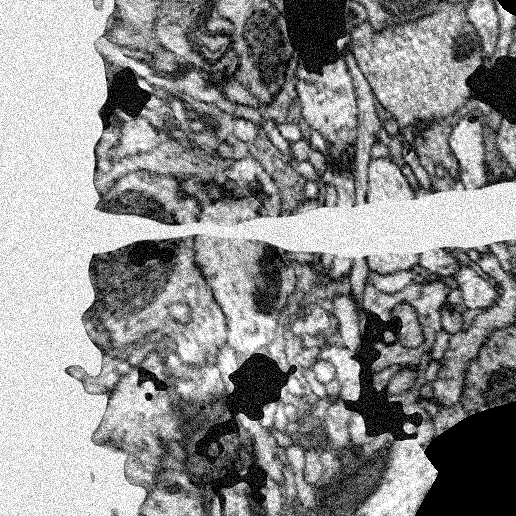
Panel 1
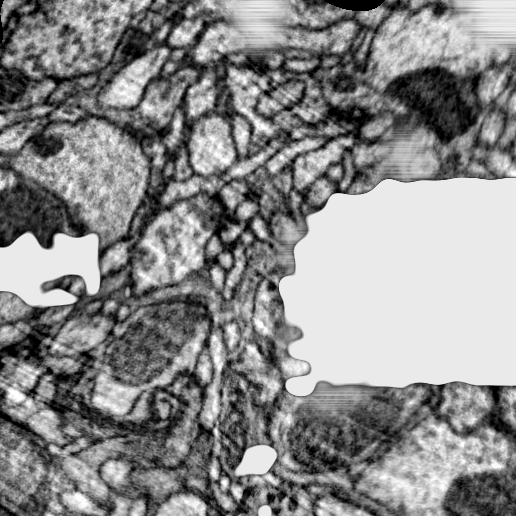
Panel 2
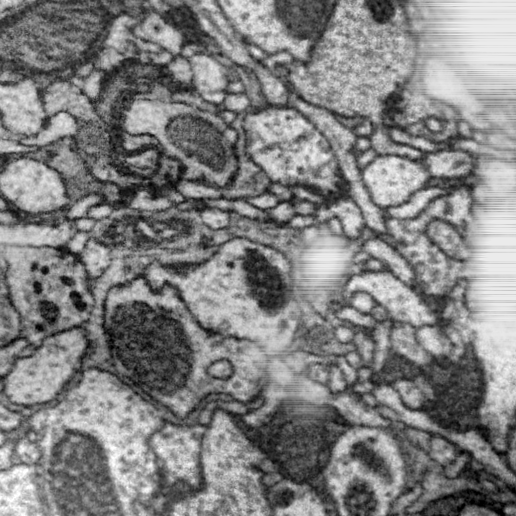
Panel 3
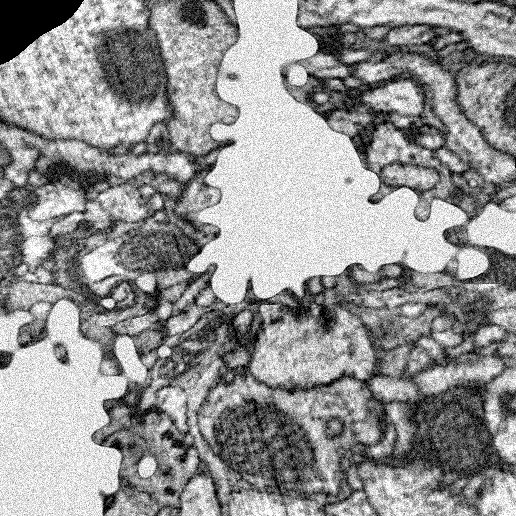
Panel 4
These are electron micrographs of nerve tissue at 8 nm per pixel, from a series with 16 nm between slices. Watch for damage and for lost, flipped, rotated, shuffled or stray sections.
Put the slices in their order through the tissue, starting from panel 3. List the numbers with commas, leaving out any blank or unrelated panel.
3, 1, 4, 2

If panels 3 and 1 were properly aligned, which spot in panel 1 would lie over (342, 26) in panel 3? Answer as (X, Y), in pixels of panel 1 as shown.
(423, 34)

